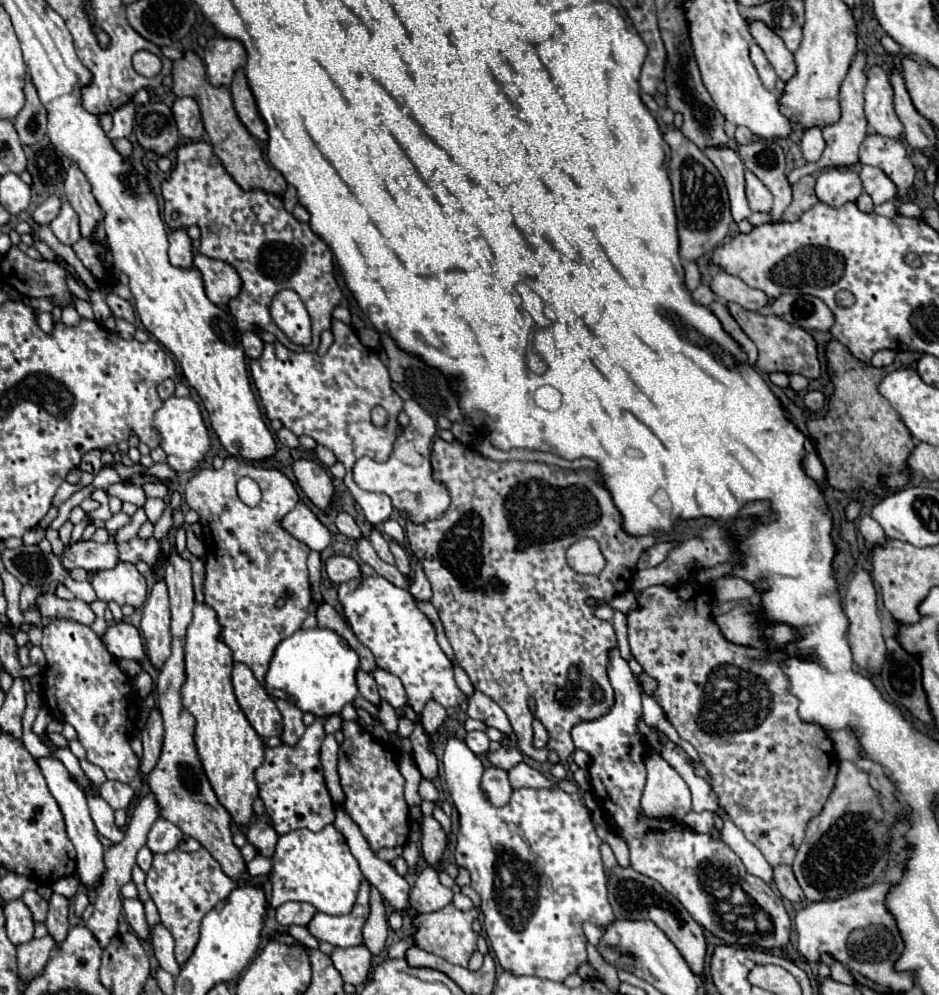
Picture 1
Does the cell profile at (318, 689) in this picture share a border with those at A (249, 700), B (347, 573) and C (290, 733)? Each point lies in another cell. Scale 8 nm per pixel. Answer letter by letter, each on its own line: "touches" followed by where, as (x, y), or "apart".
A: touches (267, 691)
B: apart
C: touches (289, 701)

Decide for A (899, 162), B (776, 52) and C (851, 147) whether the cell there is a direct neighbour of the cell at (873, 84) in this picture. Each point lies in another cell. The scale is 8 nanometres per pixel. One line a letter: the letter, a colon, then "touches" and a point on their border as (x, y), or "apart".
A: touches (884, 135)
B: apart
C: touches (863, 99)

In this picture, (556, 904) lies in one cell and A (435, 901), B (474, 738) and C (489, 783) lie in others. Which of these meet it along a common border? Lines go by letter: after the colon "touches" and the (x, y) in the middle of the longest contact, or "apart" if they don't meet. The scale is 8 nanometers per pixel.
A: apart
B: touches (471, 749)
C: touches (488, 796)

